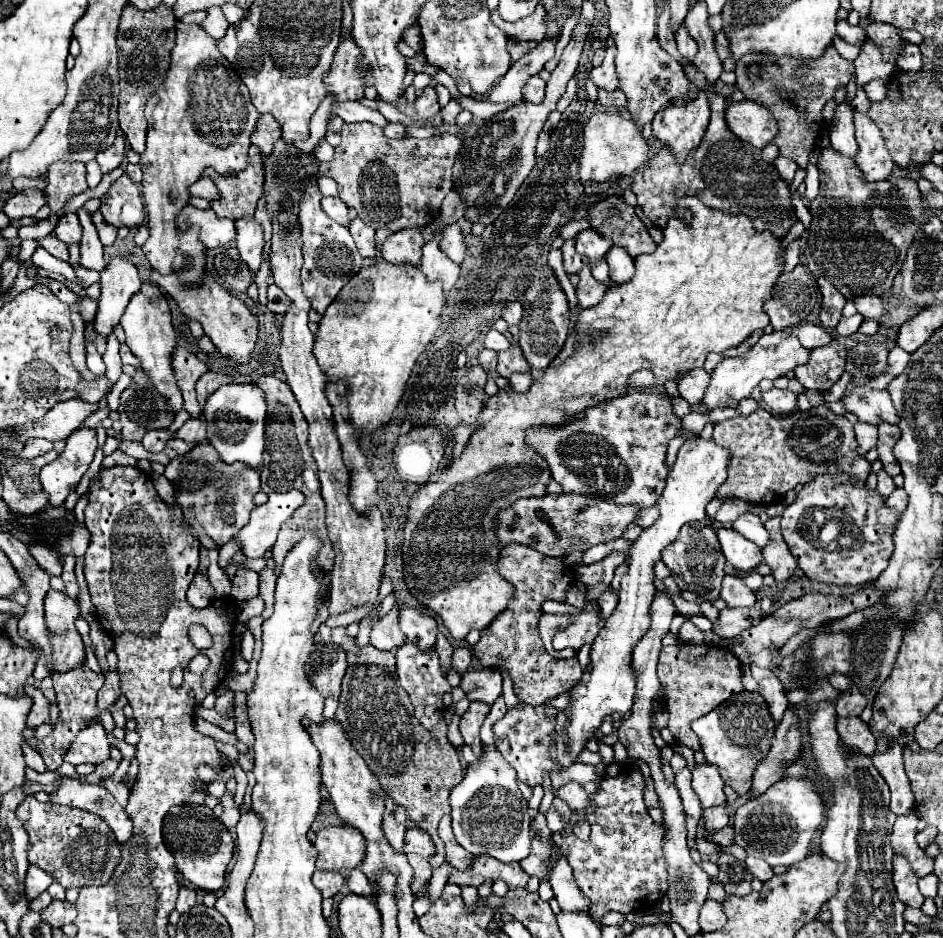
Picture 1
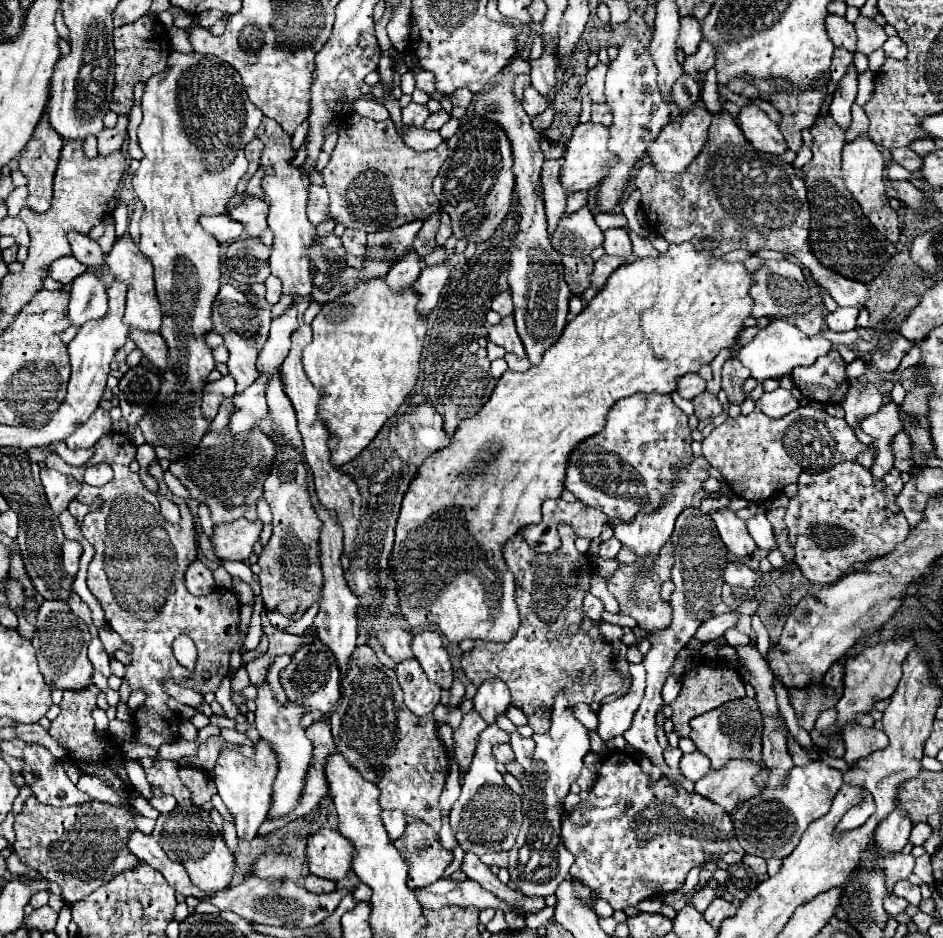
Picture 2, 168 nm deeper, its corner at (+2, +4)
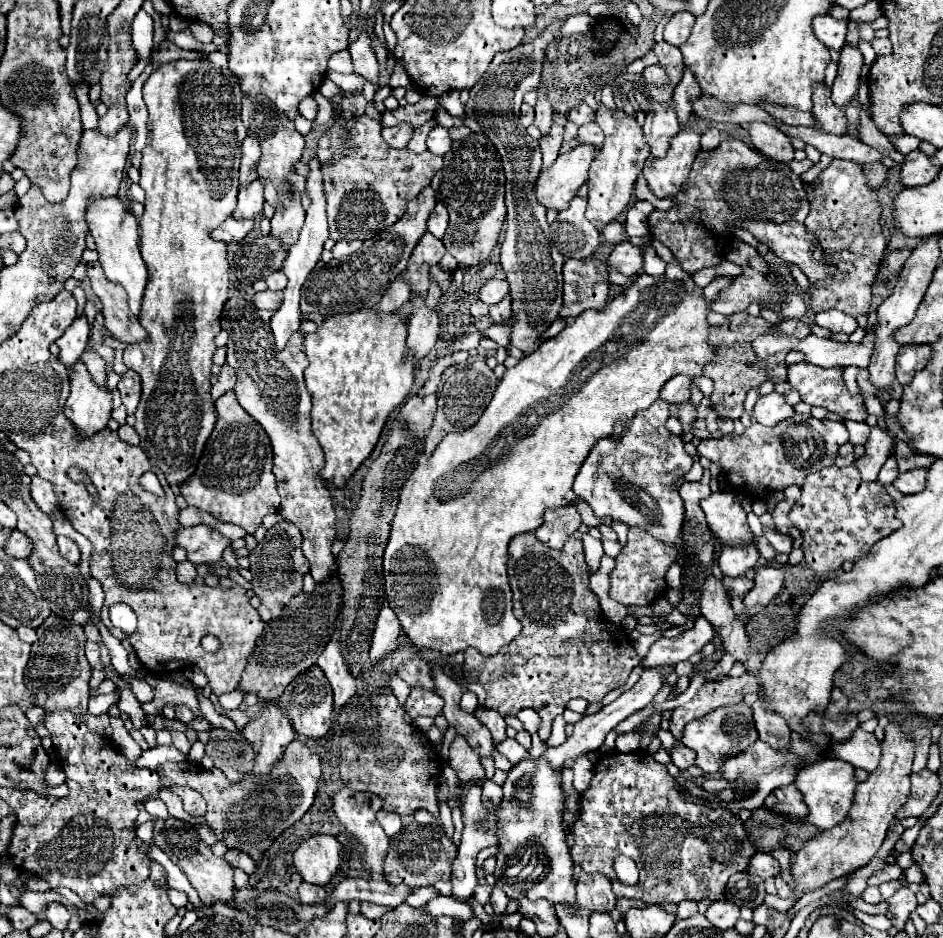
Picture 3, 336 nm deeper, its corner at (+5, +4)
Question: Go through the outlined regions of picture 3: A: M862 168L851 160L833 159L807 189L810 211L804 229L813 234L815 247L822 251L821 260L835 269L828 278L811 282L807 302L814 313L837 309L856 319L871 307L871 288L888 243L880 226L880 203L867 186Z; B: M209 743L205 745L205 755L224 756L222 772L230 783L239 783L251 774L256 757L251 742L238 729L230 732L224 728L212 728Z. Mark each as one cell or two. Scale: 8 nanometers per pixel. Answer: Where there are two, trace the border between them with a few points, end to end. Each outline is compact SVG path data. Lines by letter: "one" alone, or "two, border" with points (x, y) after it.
A: one
B: one

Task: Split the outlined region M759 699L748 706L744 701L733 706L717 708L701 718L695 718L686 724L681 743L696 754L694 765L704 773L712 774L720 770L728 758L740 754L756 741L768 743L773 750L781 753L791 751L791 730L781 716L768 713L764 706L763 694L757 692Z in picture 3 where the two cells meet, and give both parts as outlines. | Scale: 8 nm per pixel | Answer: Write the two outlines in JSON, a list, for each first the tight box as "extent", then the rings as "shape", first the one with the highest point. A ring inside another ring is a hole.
[{"extent":[751,692,791,753],"shape":[[[757,692],[759,699],[751,706],[754,725],[761,742],[768,743],[773,750],[781,753],[791,751],[791,730],[781,716],[768,713],[764,706],[763,694]]]},{"extent":[681,701,759,774],"shape":[[[744,701],[733,706],[717,708],[701,718],[695,718],[686,724],[681,743],[696,754],[694,765],[704,773],[712,774],[720,770],[728,758],[740,754],[759,739],[754,725],[752,707]]]}]

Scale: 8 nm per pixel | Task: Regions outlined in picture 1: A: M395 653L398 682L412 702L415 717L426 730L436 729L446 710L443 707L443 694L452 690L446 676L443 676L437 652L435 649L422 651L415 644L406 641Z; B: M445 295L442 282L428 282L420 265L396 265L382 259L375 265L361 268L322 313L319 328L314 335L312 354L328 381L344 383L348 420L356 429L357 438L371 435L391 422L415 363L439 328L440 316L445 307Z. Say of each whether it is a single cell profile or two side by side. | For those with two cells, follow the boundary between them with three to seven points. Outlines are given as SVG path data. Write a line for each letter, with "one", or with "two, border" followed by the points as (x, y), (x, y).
A: one
B: one

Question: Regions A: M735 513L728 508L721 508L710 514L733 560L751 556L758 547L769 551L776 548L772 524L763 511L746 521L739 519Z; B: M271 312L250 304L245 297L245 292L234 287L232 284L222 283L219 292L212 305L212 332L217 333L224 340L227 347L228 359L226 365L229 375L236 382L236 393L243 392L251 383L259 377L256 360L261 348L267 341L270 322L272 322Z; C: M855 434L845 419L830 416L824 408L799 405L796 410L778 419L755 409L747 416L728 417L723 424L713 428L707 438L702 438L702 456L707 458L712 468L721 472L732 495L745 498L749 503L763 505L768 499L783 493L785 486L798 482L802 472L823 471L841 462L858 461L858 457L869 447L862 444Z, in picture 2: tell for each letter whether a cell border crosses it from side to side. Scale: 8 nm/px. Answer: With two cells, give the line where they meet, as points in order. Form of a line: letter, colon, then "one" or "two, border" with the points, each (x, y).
A: two, border (746, 521), (746, 530), (757, 547)
B: one
C: one

